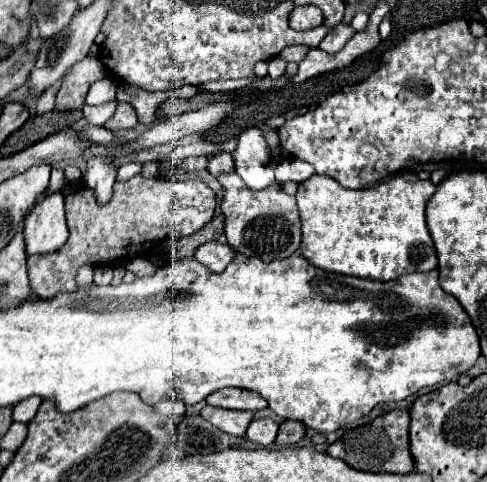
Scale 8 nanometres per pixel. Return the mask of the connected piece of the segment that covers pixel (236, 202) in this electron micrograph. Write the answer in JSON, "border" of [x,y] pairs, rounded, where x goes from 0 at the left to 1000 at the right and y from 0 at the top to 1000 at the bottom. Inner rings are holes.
{"border":[[[454,363],[446,367],[458,384],[454,442],[462,450],[462,488],[470,508],[499,529],[528,529],[540,541],[589,537],[618,508],[618,454],[610,438],[606,409],[585,400],[577,376],[561,376],[536,396],[511,396],[495,380],[491,363]]]}

